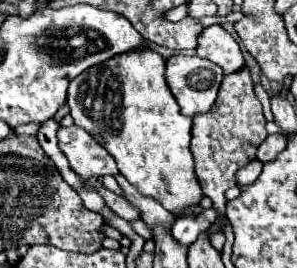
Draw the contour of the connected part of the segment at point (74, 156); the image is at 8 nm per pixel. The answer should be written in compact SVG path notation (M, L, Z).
M71 125L71 127L61 127L59 133L59 147L69 159L71 167L75 173L79 173L85 179L91 177L103 177L103 175L115 175L117 165L113 157L97 143L85 129Z

